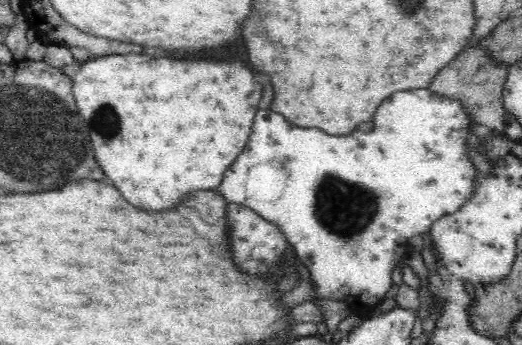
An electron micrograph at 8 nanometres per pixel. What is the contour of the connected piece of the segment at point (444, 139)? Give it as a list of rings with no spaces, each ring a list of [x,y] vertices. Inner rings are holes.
[[[430,88],[412,89],[412,91],[398,91],[396,95],[390,95],[380,109],[374,115],[374,129],[370,133],[360,133],[354,131],[348,137],[334,137],[326,135],[324,131],[318,129],[302,129],[302,127],[292,127],[282,115],[270,111],[270,109],[260,109],[256,113],[254,121],[254,131],[250,135],[248,147],[242,151],[242,155],[224,171],[222,183],[218,187],[218,192],[224,196],[228,203],[236,203],[256,212],[257,215],[268,220],[269,223],[276,225],[284,237],[288,239],[288,245],[294,245],[296,257],[310,272],[311,281],[313,281],[314,294],[320,299],[334,299],[344,301],[353,311],[359,313],[362,307],[369,309],[377,305],[384,299],[384,294],[392,287],[392,272],[398,263],[403,261],[408,255],[411,246],[408,241],[417,235],[423,235],[434,221],[440,220],[446,215],[457,213],[472,198],[472,193],[476,189],[476,179],[480,172],[476,170],[474,163],[470,160],[468,154],[468,145],[466,139],[470,137],[470,125],[472,125],[470,114],[462,106],[462,102],[440,96]]]

